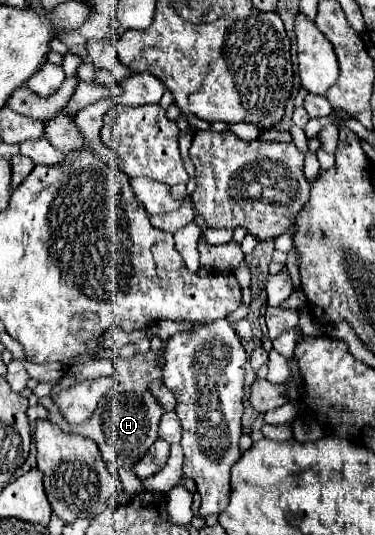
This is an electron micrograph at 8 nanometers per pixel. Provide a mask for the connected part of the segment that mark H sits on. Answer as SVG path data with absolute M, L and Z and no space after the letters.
M163 348L157 350L157 352L149 350L149 352L137 354L133 358L115 358L113 362L109 358L97 358L97 360L87 360L83 364L71 366L67 370L67 374L55 384L57 390L61 390L65 386L71 386L71 384L77 384L79 380L87 380L87 378L89 380L97 378L97 376L113 376L115 378L113 390L101 400L93 418L89 418L81 426L69 426L59 416L57 406L53 404L53 396L57 394L57 390L39 398L39 404L43 404L49 410L49 420L55 426L59 426L63 432L81 434L85 438L95 440L105 462L119 464L119 466L129 470L137 464L137 460L141 460L141 456L145 456L145 452L151 448L151 444L159 438L157 436L157 426L159 426L159 418L163 416L165 410L159 404L159 400L149 392L149 386L151 386L153 380L159 380L163 376L163 370L159 366L161 360L163 360Z

